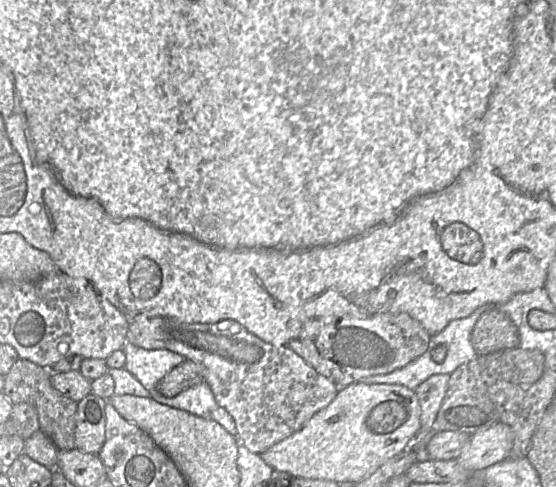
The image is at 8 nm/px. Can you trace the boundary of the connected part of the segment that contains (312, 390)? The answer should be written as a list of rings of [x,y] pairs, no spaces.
[[[152,317],[130,324],[127,342],[148,350],[166,349],[197,364],[217,404],[234,419],[238,430],[237,440],[251,453],[260,455],[300,430],[310,418],[336,398],[340,388],[332,380],[318,374],[289,347],[266,343],[239,324],[234,326],[236,330],[237,327],[240,329],[239,333],[220,330],[216,324],[188,324],[168,317]]]

